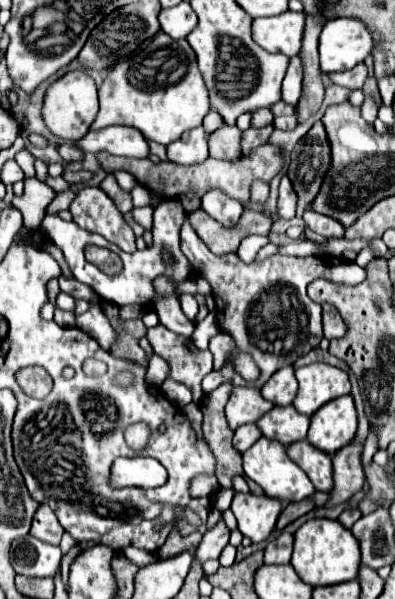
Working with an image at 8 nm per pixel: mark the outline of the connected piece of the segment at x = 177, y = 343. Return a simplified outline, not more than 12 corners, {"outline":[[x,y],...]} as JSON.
{"outline":[[162,324],[146,336],[170,366],[168,378],[202,398],[200,382],[212,372],[212,354]]}

